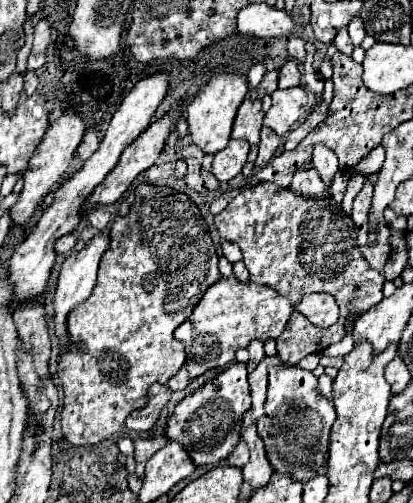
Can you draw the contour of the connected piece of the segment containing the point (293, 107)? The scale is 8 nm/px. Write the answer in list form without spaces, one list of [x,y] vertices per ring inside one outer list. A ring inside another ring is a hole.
[[[287,88],[287,90],[275,90],[273,94],[273,106],[265,114],[265,126],[269,126],[275,134],[285,136],[293,124],[305,116],[309,94],[305,88]]]

